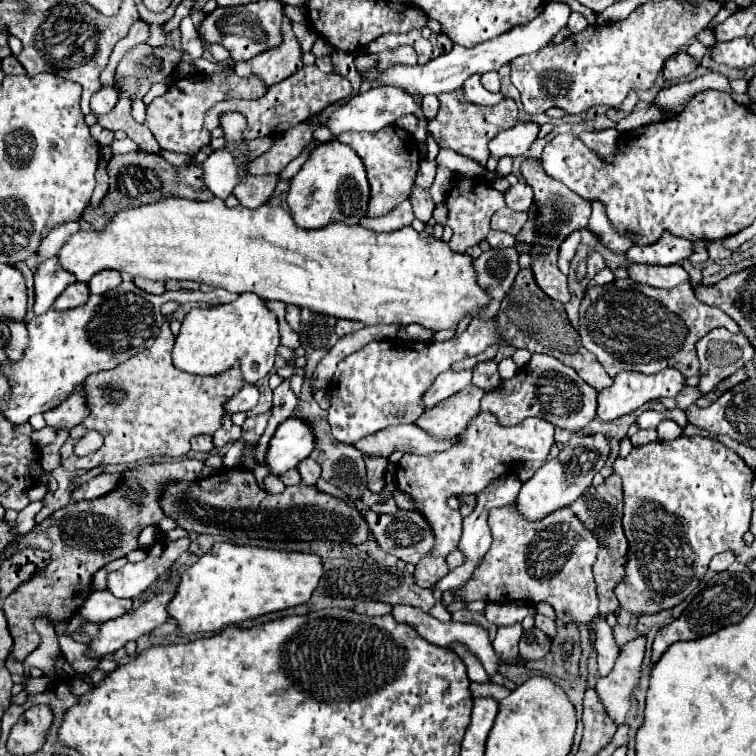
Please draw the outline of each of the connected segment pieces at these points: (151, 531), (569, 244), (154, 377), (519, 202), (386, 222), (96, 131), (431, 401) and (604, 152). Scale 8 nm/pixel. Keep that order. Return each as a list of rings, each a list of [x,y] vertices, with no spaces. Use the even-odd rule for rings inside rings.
[[[148,526],[140,533],[139,547],[149,549],[158,539],[159,530],[156,526]]]
[[[573,231],[559,247],[559,269],[569,275],[569,265],[571,265],[571,259],[577,251],[577,245],[581,243],[581,233],[579,231]]]
[[[163,323],[159,337],[155,339],[155,343],[151,345],[151,349],[145,349],[133,357],[129,357],[129,361],[117,365],[111,371],[99,371],[87,377],[83,389],[85,389],[85,397],[87,397],[87,405],[91,409],[89,417],[75,429],[71,429],[69,439],[65,441],[65,445],[61,447],[59,455],[61,455],[61,467],[65,469],[75,469],[75,471],[89,471],[95,465],[117,465],[117,463],[137,463],[141,459],[149,459],[149,457],[159,457],[159,455],[167,455],[167,457],[183,457],[189,453],[189,439],[195,435],[211,435],[219,429],[221,425],[221,417],[225,415],[225,401],[229,401],[243,385],[237,385],[237,377],[241,377],[241,373],[237,373],[237,369],[233,369],[233,373],[223,373],[221,377],[193,377],[191,373],[181,373],[177,369],[173,369],[171,363],[171,349],[173,349],[173,335],[169,331],[169,323]],[[107,389],[113,389],[115,393],[121,391],[125,393],[125,397],[117,401],[117,395],[107,393]],[[85,431],[99,431],[105,439],[103,447],[87,457],[77,457],[73,453],[73,447],[77,443],[77,439],[81,437],[81,433]]]
[[[521,181],[517,185],[511,185],[503,195],[507,207],[513,211],[529,211],[533,205],[533,191]]]
[[[403,201],[401,205],[397,205],[397,209],[389,211],[387,215],[381,215],[377,219],[361,217],[359,225],[369,229],[369,231],[395,231],[395,229],[401,229],[401,227],[409,225],[411,221],[413,221],[411,201]]]
[[[97,123],[90,127],[90,133],[100,146],[109,146],[114,140],[114,133]]]
[[[471,369],[465,371],[445,371],[441,375],[437,375],[437,381],[433,383],[433,389],[429,389],[429,393],[425,393],[425,407],[431,409],[437,403],[445,401],[447,397],[455,395],[457,391],[465,389],[471,383]]]
[[[603,129],[597,133],[589,133],[585,143],[587,147],[591,147],[593,151],[597,151],[601,157],[611,159],[617,153],[617,129]]]

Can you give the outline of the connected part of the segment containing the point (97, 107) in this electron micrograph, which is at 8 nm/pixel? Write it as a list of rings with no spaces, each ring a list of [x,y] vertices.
[[[101,87],[93,97],[91,97],[91,111],[95,115],[103,115],[103,113],[109,113],[115,103],[119,99],[119,93],[113,89],[113,87]]]

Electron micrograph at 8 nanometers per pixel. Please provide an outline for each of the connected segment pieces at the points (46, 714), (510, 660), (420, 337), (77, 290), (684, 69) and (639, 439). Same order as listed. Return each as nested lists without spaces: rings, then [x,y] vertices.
[[[47,705],[31,707],[25,715],[19,717],[15,727],[11,729],[7,749],[13,755],[29,755],[41,749],[45,743],[45,733],[51,725],[51,711]]]
[[[519,623],[499,627],[497,637],[493,639],[493,651],[501,663],[505,663],[505,665],[517,663],[517,641],[519,641],[521,633],[523,633],[523,629]]]
[[[407,325],[399,329],[399,337],[401,339],[411,339],[411,341],[429,341],[435,335],[433,329],[425,329],[421,325]]]
[[[73,283],[57,297],[57,301],[53,303],[53,309],[55,311],[65,311],[65,309],[79,307],[79,305],[83,305],[87,301],[87,297],[89,297],[87,283]]]
[[[679,51],[679,53],[675,53],[673,57],[669,57],[669,59],[665,61],[663,77],[665,77],[665,79],[687,77],[693,69],[697,69],[697,63],[695,63],[685,51]]]
[[[640,429],[630,438],[634,447],[657,441],[657,439],[656,431],[653,429]]]

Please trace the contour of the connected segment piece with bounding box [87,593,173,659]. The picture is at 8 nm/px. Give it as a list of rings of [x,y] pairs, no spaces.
[[[161,593],[155,599],[143,603],[137,611],[129,611],[123,617],[103,623],[99,627],[99,633],[87,645],[87,657],[103,659],[121,649],[127,641],[147,635],[163,625],[169,617],[167,603],[171,601],[171,597],[173,593]]]

